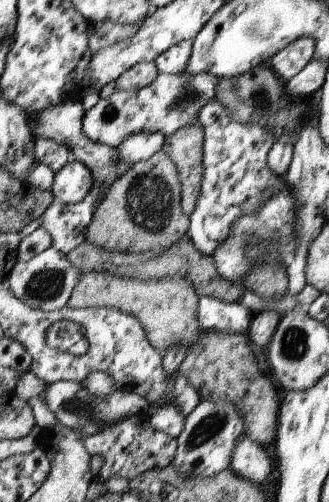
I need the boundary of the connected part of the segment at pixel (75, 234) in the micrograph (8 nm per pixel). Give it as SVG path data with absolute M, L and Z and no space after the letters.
M95 184L80 203L63 204L54 201L40 218L40 227L48 232L51 247L68 255L87 240L87 233L99 204L101 188Z

